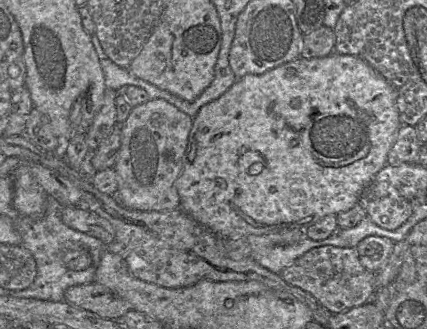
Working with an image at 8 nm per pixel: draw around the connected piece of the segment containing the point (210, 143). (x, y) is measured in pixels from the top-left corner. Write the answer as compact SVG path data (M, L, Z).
M336 52L313 59L299 57L264 74L249 74L237 78L223 95L203 105L193 117L183 168L176 180L180 209L218 236L230 239L249 234L262 235L289 228L305 229L327 215L346 212L359 203L363 190L387 164L388 153L402 126L396 101L395 89L366 61L359 57L341 55Z

